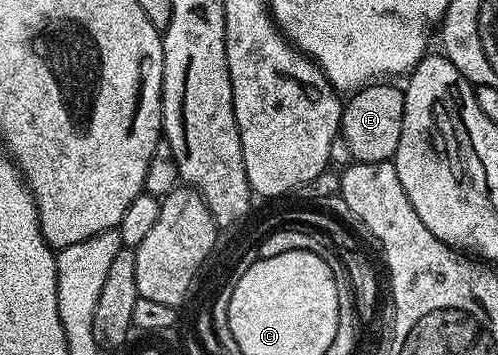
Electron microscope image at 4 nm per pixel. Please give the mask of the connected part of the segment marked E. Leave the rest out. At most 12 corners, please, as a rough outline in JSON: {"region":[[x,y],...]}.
{"region":[[374,83],[344,102],[354,162],[393,161],[405,91]]}

